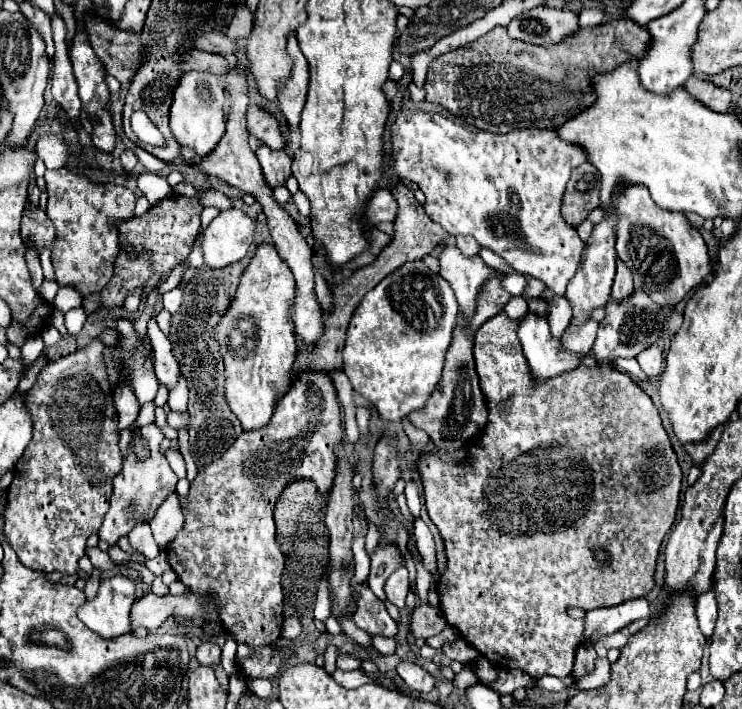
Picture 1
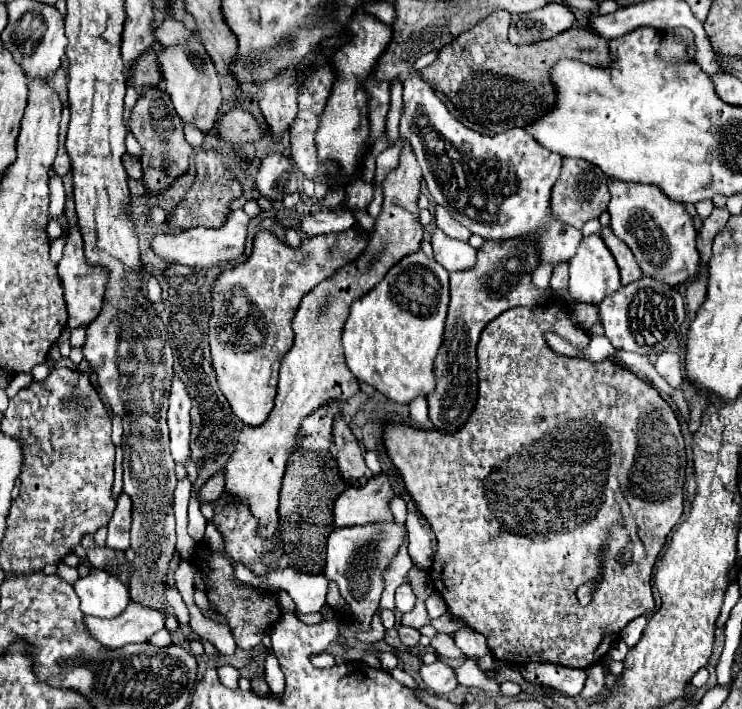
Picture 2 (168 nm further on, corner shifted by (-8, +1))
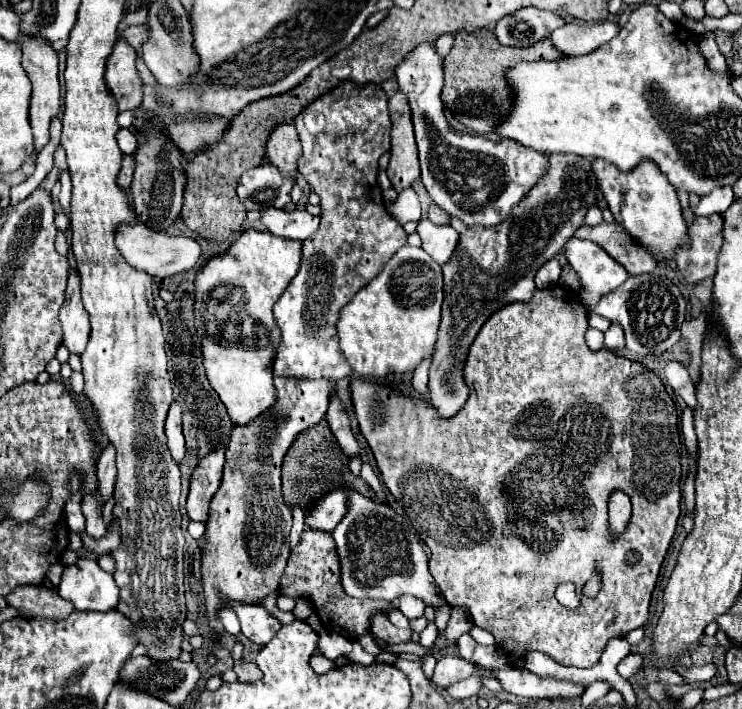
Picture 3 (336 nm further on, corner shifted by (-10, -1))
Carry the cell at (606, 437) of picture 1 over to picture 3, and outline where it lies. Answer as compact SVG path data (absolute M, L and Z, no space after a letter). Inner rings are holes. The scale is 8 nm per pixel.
M555 286L551 290L537 290L531 302L527 304L515 302L499 310L499 314L493 314L483 324L483 330L477 334L471 346L471 354L465 366L465 378L471 390L467 406L463 406L463 410L455 414L455 418L447 418L447 420L439 418L439 414L435 414L435 408L421 398L407 398L407 396L391 392L389 388L369 384L359 378L351 380L353 404L355 404L355 414L361 426L361 434L365 436L365 440L369 442L373 450L377 468L383 474L381 478L387 490L405 510L413 528L421 536L421 540L429 546L431 550L429 572L435 578L449 606L465 606L471 614L473 624L491 632L495 636L497 646L509 658L539 650L555 658L559 664L575 666L575 668L591 668L593 664L599 662L611 638L623 638L627 632L641 628L647 622L651 594L653 594L653 588L659 576L659 568L673 540L677 520L681 514L681 474L683 474L681 436L679 436L679 426L677 426L679 422L677 422L675 402L665 392L657 374L653 374L641 364L631 362L607 348L593 352L585 342L585 332L587 332L587 308L579 302L577 292L567 290L563 286ZM615 490L625 492L633 504L633 516L629 520L629 526L617 540L613 540L607 530L607 500L609 500L609 494ZM593 570L601 572L603 588L597 598L585 598L581 594L581 588L589 580ZM563 582L573 582L577 586L581 604L573 610L559 604L555 598L555 590Z

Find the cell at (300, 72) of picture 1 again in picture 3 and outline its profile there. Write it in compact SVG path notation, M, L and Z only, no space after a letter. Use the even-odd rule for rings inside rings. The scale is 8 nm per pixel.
M347 82L347 98L343 88L335 88L325 96L317 98L309 108L305 108L295 118L295 128L301 138L303 154L297 162L299 172L305 176L309 186L321 196L321 218L323 226L315 238L307 238L303 242L303 262L299 274L291 280L287 290L281 294L275 304L275 320L281 330L281 344L275 354L273 372L275 376L299 376L299 378L333 378L341 380L353 374L351 366L343 358L339 344L335 322L339 320L339 310L361 290L367 286L379 270L383 270L385 262L407 244L407 232L399 222L395 222L385 210L385 202L377 184L377 168L379 156L389 150L389 134L391 120L387 108L387 94L379 84L355 86L355 82Z

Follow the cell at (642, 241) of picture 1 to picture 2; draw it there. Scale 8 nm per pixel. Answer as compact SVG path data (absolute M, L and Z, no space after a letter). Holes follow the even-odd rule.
M609 180L607 186L611 190L611 228L615 236L631 248L643 274L663 280L669 286L677 286L693 278L699 272L699 252L695 246L697 230L683 204L669 200L669 196L665 196L665 192L653 184Z

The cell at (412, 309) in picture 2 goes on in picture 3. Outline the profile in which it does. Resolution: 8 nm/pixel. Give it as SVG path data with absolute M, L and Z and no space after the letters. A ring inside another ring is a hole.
M403 246L385 268L343 306L337 320L339 348L361 378L413 374L421 360L431 358L441 320L443 274L441 266L423 250Z

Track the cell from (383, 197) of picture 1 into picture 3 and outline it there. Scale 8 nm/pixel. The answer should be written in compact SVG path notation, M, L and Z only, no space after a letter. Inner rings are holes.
M261 210L261 222L275 236L305 240L319 230L321 216L313 216L307 210Z

